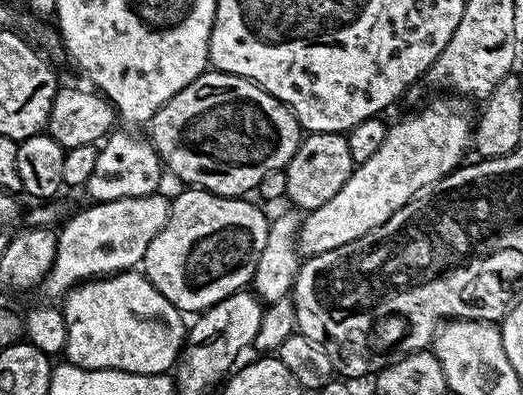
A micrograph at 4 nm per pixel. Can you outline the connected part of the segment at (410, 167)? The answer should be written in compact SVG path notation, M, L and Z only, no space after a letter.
M431 100L424 108L419 108L408 120L399 120L388 127L385 142L381 142L381 150L373 154L365 163L354 169L351 177L345 182L341 190L317 209L308 211L302 217L297 237L297 247L304 257L325 254L329 250L337 250L337 246L345 246L381 226L401 206L405 206L410 200L427 191L431 185L446 178L449 173L455 171L464 163L463 155L467 152L467 144L473 140L473 124L463 117L463 112L455 104L447 100Z

